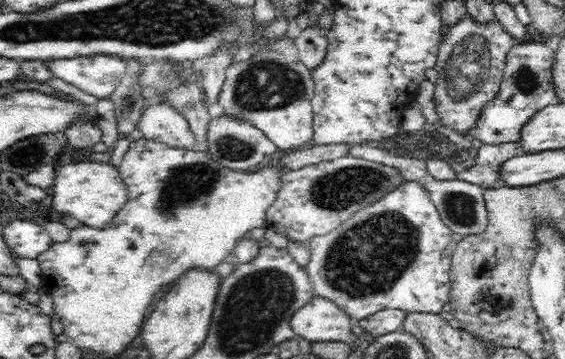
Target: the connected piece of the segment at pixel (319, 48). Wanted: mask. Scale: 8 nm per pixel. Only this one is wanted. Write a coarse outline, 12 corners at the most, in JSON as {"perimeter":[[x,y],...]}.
{"perimeter":[[318,26],[296,36],[300,61],[309,70],[327,54],[327,36]]}

